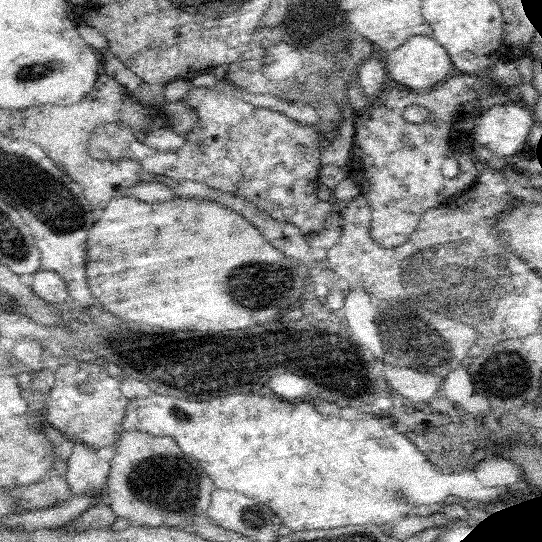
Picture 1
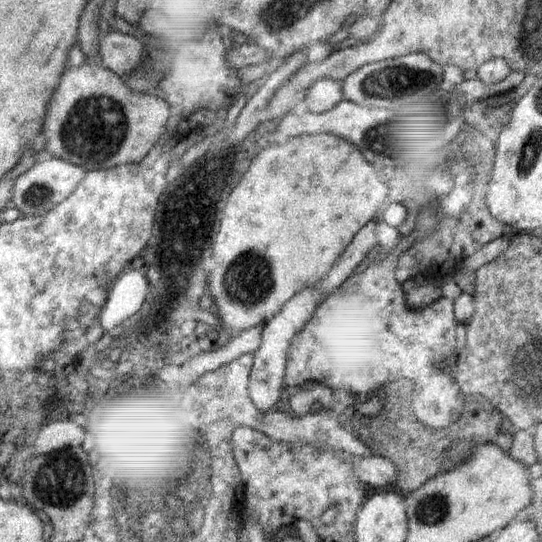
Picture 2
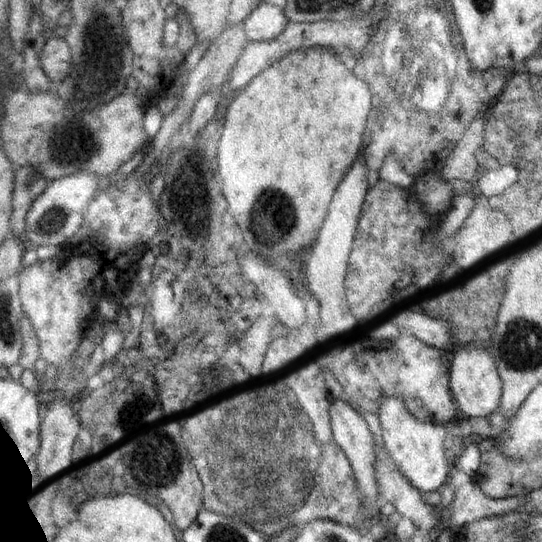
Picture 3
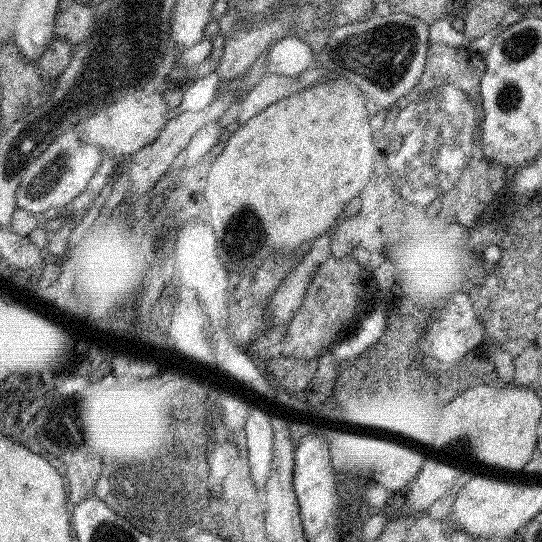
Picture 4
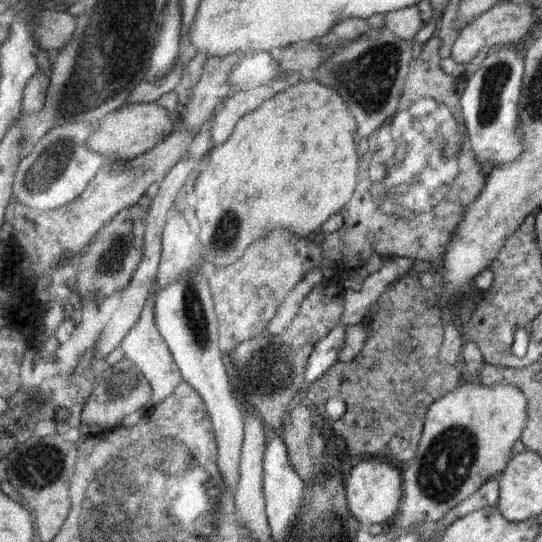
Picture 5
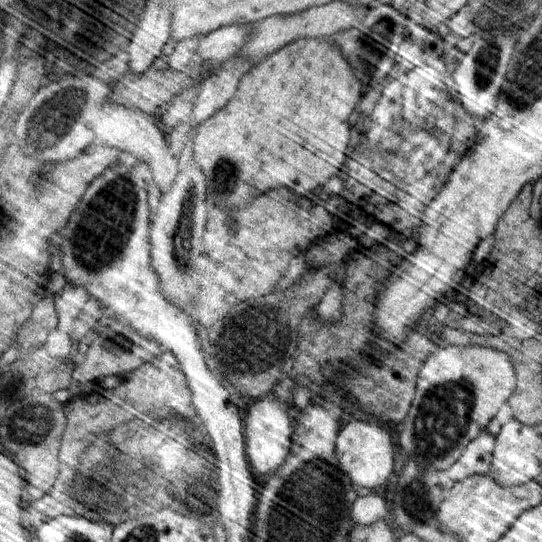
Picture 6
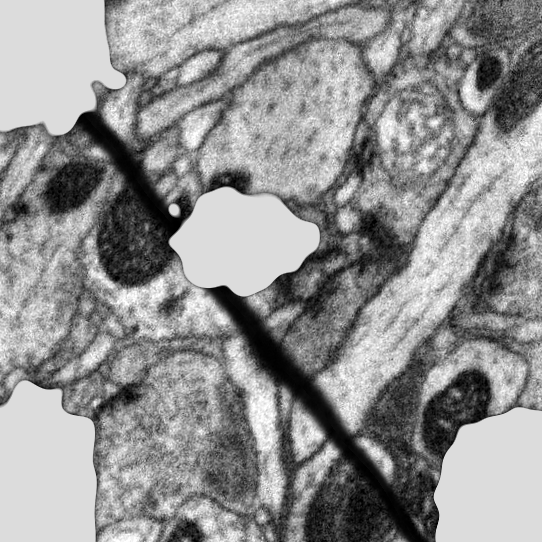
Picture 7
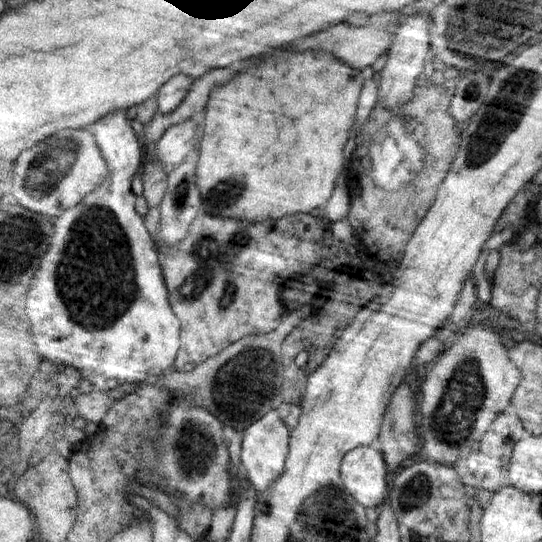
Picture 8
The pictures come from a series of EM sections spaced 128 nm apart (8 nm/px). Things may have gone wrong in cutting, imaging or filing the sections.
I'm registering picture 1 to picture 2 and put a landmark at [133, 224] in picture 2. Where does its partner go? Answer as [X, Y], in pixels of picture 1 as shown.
[239, 415]

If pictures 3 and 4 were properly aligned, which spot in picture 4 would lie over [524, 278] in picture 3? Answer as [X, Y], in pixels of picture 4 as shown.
[470, 418]

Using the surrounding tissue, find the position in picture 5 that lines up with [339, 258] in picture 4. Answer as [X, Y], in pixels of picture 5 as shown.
[327, 269]

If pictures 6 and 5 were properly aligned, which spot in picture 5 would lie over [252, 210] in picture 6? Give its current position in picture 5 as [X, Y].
[254, 244]

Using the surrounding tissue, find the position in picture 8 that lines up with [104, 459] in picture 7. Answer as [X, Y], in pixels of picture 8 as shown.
[81, 500]

